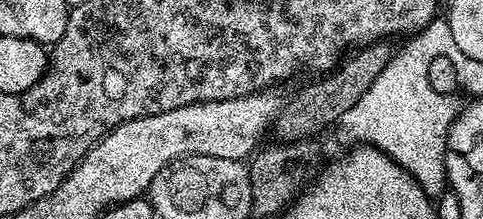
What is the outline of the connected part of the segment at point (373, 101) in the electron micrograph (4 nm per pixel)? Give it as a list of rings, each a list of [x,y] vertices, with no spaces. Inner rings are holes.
[[[422,30],[400,51],[394,53],[389,61],[389,70],[375,79],[375,84],[363,92],[357,101],[339,119],[335,127],[337,138],[346,142],[346,147],[352,148],[358,144],[373,146],[395,164],[399,164],[430,196],[440,196],[446,193],[447,179],[445,177],[445,151],[449,129],[458,114],[462,103],[457,103],[456,93],[440,94],[431,88],[431,80],[427,80],[427,64],[435,60],[433,54],[445,46],[445,38],[437,38],[437,30]],[[409,66],[413,74],[393,74]]]

